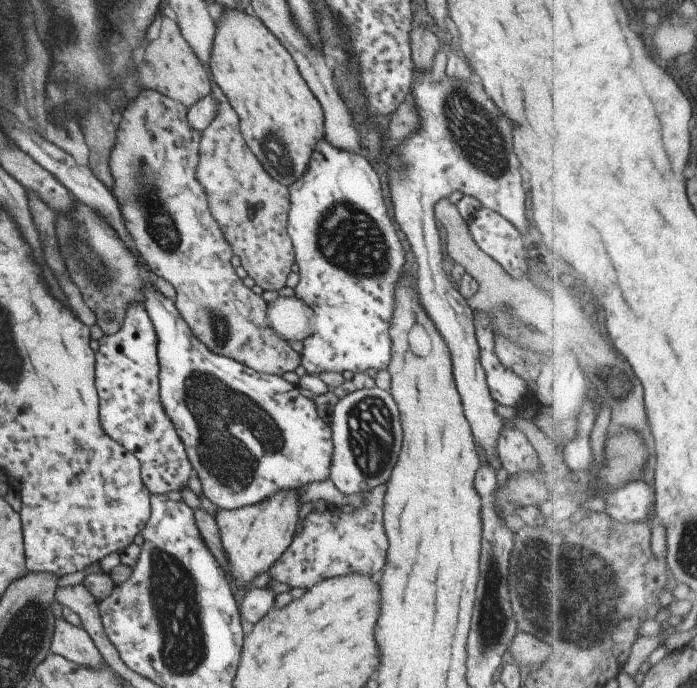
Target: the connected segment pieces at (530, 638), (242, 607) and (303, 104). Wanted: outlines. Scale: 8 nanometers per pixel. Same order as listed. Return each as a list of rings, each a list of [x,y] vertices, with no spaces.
[[[518,630],[510,646],[510,654],[524,670],[542,664],[549,659],[548,648],[542,648],[540,638]]]
[[[270,586],[264,588],[252,587],[244,600],[237,604],[240,618],[246,626],[253,626],[274,609],[276,594]]]
[[[224,10],[221,15],[215,21],[216,38],[210,54],[211,76],[238,114],[240,134],[246,138],[248,148],[260,158],[258,162],[264,164],[262,168],[267,167],[276,182],[288,187],[302,178],[312,160],[314,144],[325,138],[320,102],[300,75],[290,52],[258,18],[240,10]]]

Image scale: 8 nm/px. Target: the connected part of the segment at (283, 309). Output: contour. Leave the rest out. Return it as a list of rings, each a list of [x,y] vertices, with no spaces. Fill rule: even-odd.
[[[297,297],[276,298],[267,304],[270,328],[284,341],[302,341],[314,332],[314,312]]]

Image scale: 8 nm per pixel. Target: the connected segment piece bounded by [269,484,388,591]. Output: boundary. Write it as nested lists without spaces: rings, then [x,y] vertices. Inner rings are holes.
[[[386,484],[366,490],[364,504],[349,514],[336,506],[308,514],[299,529],[301,533],[294,536],[288,549],[270,568],[271,578],[292,588],[304,588],[307,591],[320,582],[352,572],[380,578],[388,550],[383,526],[384,494]]]

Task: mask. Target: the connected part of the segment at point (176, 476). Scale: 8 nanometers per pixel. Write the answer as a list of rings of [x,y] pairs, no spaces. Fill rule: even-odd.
[[[128,302],[126,317],[116,334],[100,338],[100,348],[95,353],[95,388],[99,397],[100,423],[104,432],[124,446],[140,462],[141,480],[151,494],[182,492],[188,484],[188,478],[194,474],[188,461],[184,444],[166,414],[159,394],[159,361],[157,356],[157,335],[140,302]]]

